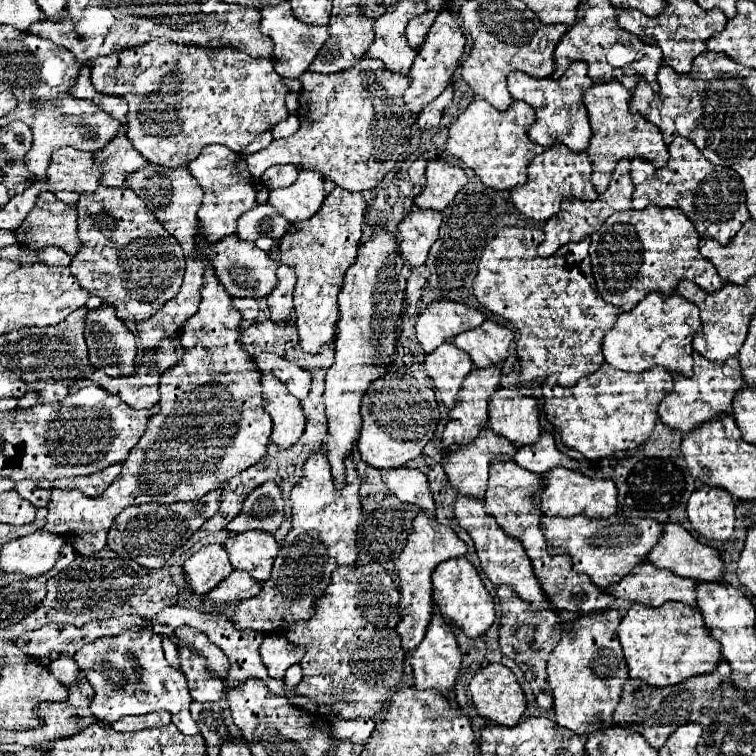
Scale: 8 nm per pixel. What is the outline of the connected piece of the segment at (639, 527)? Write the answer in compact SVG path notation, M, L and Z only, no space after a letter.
M575 515L567 519L545 517L543 531L553 555L571 555L573 569L577 573L589 575L597 587L607 589L613 583L619 583L633 567L647 559L663 535L663 523L655 519L629 519L623 515L613 515L609 519L589 519L585 515Z

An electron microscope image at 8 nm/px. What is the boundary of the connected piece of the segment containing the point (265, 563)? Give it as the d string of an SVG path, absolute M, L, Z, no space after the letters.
M245 531L229 537L225 543L235 569L247 571L257 581L267 581L273 561L279 553L279 543L267 531Z

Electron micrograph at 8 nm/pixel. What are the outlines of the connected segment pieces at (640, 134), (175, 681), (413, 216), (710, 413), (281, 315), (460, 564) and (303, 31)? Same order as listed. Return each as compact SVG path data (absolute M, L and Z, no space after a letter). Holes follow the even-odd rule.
M617 81L593 83L583 95L583 103L587 107L589 123L593 131L593 137L587 147L587 155L591 157L591 163L593 163L591 183L595 185L597 193L603 193L607 189L607 183L619 159L641 157L657 163L657 167L667 163L669 151L661 137L661 131L653 123L649 123L643 115L635 115L629 111L629 91L621 83Z
M149 627L143 629L129 629L123 631L119 635L113 637L101 637L89 645L85 645L81 651L77 651L73 655L73 659L77 661L79 669L85 671L85 675L90 684L95 689L95 697L91 701L91 713L97 719L103 721L117 721L125 715L141 715L141 713L149 713L155 709L167 709L173 715L173 725L183 733L183 735L197 735L199 727L191 717L189 705L193 703L189 689L187 689L187 679L183 673L179 673L177 669L173 669L161 649L161 637L157 633L153 633ZM129 655L137 655L139 665L141 665L141 679L137 681L133 667L129 665ZM98 665L117 665L117 669L123 671L123 681L120 686L113 687L110 680L105 677L103 672L95 669Z
M413 209L399 223L399 253L409 269L425 263L431 245L437 241L441 227L441 213L425 213Z
M693 351L693 377L685 377L681 373L673 373L673 391L659 403L659 419L671 429L691 431L697 425L709 421L719 413L731 413L731 401L737 389L745 383L741 377L739 361L735 357L727 361L709 361L701 353Z
M277 261L279 269L277 269L277 277L279 277L279 285L277 289L273 289L273 293L267 297L267 305L271 311L271 321L273 323L283 323L283 321L291 321L293 319L293 285L295 285L295 277L293 271L287 269L287 265L281 265Z
M449 559L437 565L433 571L433 601L439 609L439 613L455 627L459 627L469 639L477 639L487 633L487 629L495 621L495 603L485 585L481 583L481 577L477 569L465 559Z
M281 3L275 7L261 9L261 33L267 33L267 37L271 37L275 43L273 63L277 73L281 77L295 79L309 67L321 45L329 39L329 25L305 25L293 15L289 3Z

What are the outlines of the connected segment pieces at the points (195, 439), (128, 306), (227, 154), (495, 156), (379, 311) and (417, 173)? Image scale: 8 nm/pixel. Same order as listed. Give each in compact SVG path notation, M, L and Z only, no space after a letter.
M197 255L205 263L203 287L201 287L201 305L199 311L185 323L181 345L183 357L179 363L169 367L159 377L159 413L155 413L147 423L147 433L139 443L129 451L127 461L123 463L121 475L99 495L87 497L77 489L53 489L49 501L49 515L45 531L61 535L65 541L71 541L71 547L77 555L91 555L101 551L107 543L107 533L113 525L113 519L129 505L141 505L149 501L157 503L177 503L177 501L195 501L205 493L221 487L233 475L257 465L267 457L267 447L271 443L273 421L261 405L261 371L255 367L253 357L247 353L241 343L241 313L233 307L233 299L223 289L217 279L211 261L205 255Z
M99 185L95 193L79 195L77 211L79 211L79 237L83 247L81 253L73 257L71 271L91 295L97 295L105 303L109 303L117 311L119 319L133 323L149 319L153 313L161 309L165 301L177 295L185 269L185 257L181 253L181 245L177 243L175 237L169 237L169 233L165 233L165 227L153 217L153 213L147 209L147 205L133 189Z
M207 145L196 159L193 159L187 169L203 187L203 203L199 209L199 223L207 245L215 245L227 235L235 233L237 219L257 205L257 189L253 185L253 177L247 169L246 160L237 153L229 151L223 145Z
M473 99L471 105L449 125L447 153L473 169L487 187L497 191L513 189L525 183L529 161L545 151L537 143L527 143L529 123L533 123L533 109L521 101L513 101L507 111L497 111L487 101Z
M377 223L371 231L371 237L359 245L357 257L347 269L343 289L339 293L341 317L337 323L335 361L327 371L323 393L329 419L325 447L337 491L345 487L345 459L359 439L363 395L367 393L369 385L377 377L383 377L393 365L395 351L391 349L391 343L397 339L397 321L401 317L405 299L405 277L401 269L403 259L397 253L397 237L385 229L385 223Z
M423 159L413 161L413 165L409 167L409 179L415 185L425 185L425 167L427 167L427 161L423 161Z

